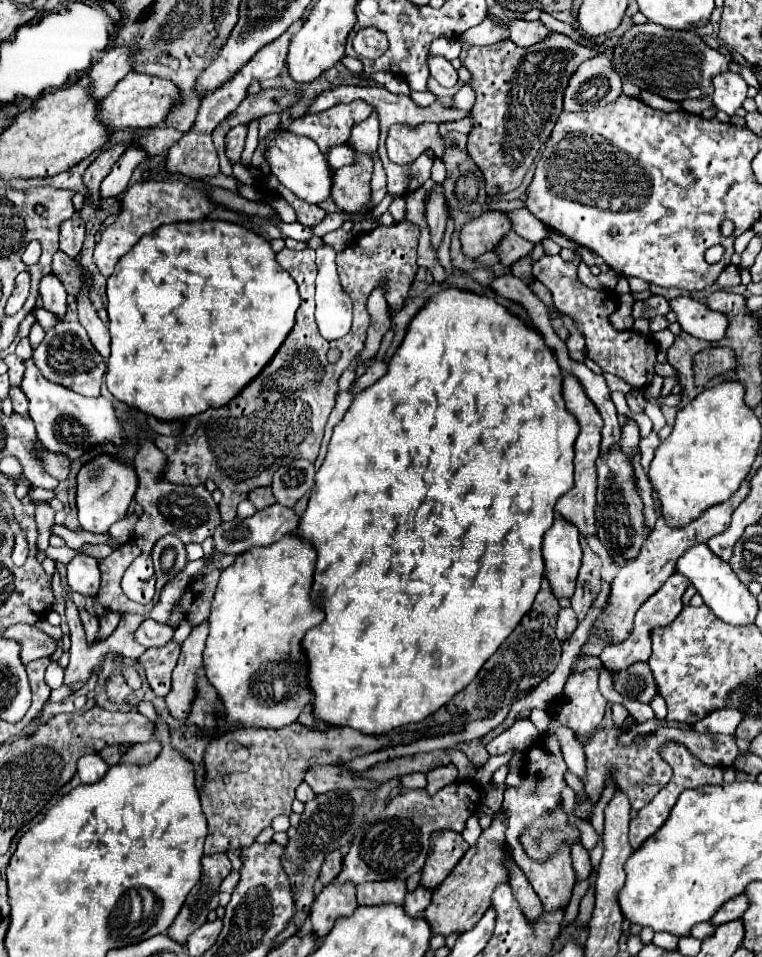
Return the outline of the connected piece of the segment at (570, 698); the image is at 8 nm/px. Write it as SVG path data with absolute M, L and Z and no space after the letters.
M593 669L567 679L567 701L557 703L549 709L549 713L557 717L565 727L573 729L577 737L591 735L605 715L607 699L597 689L597 675L599 671Z

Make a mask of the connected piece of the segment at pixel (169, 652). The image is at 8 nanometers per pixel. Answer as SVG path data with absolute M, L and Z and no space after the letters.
M169 641L165 647L159 649L147 649L139 657L139 665L145 669L147 683L151 685L153 693L165 697L171 687L171 671L177 665L181 645Z

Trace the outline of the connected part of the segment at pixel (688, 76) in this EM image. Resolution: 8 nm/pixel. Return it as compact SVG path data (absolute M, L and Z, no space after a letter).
M653 23L629 27L613 49L613 65L621 75L651 93L669 101L707 97L713 93L713 77L729 71L731 57L721 55L699 39L693 31L669 31Z

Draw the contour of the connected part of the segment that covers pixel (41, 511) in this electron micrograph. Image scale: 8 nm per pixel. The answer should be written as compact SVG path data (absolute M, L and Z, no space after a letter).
M47 503L37 505L35 519L37 519L37 527L39 527L39 539L37 539L39 551L45 551L49 547L49 537L51 537L49 527L53 527L53 517L55 517L55 511Z

